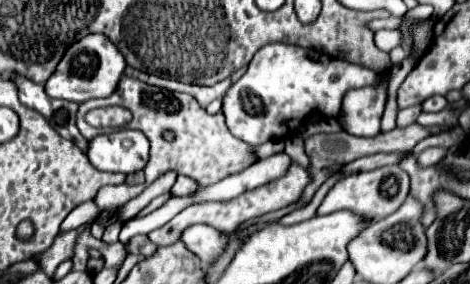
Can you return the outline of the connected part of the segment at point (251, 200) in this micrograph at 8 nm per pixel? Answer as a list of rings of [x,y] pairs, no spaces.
[[[291,162],[289,170],[287,170],[281,178],[277,178],[277,180],[273,180],[273,182],[269,182],[269,184],[263,184],[263,186],[259,186],[259,188],[255,188],[255,190],[243,192],[241,196],[237,196],[237,198],[233,198],[233,200],[229,200],[229,202],[205,202],[205,204],[195,204],[195,206],[185,208],[185,210],[179,212],[173,220],[169,220],[165,226],[153,230],[153,232],[149,234],[149,238],[151,238],[157,246],[175,244],[175,242],[179,240],[181,232],[183,232],[187,226],[191,226],[191,224],[207,224],[207,226],[213,226],[213,228],[219,230],[219,232],[231,232],[231,230],[235,230],[241,222],[245,222],[245,220],[249,220],[249,218],[263,216],[263,214],[267,214],[267,212],[273,212],[273,210],[279,210],[279,208],[285,208],[285,206],[297,202],[297,200],[301,198],[301,194],[303,194],[303,188],[309,184],[309,180],[311,180],[309,172],[307,172],[303,166],[299,166],[297,162]]]

